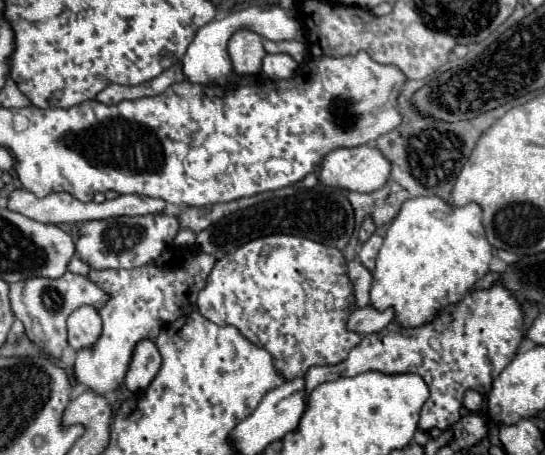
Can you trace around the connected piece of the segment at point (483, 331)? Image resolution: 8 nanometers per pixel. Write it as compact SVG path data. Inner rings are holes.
M501 284L489 290L471 290L461 302L443 308L439 316L425 326L401 328L397 322L391 322L381 332L363 336L347 360L335 366L309 368L305 372L305 394L323 382L371 370L383 374L419 374L429 386L429 398L421 409L418 428L423 432L433 428L447 430L461 416L463 392L473 388L485 394L493 378L513 360L523 340L521 326L521 306Z

